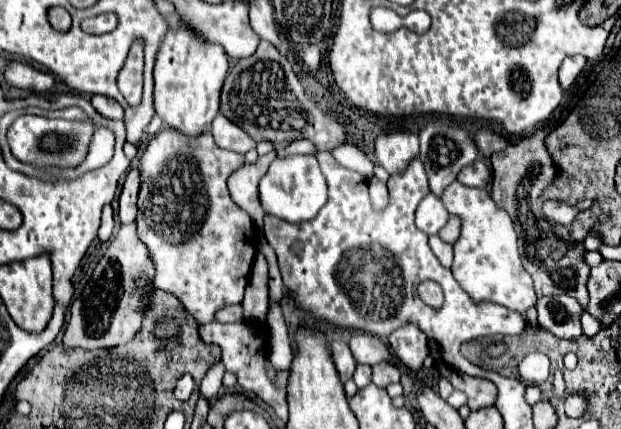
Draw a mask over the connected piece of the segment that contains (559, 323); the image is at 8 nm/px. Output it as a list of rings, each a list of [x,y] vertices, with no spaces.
[[[547,296],[537,300],[539,324],[543,330],[557,338],[573,340],[583,336],[581,328],[581,306],[569,296]]]

